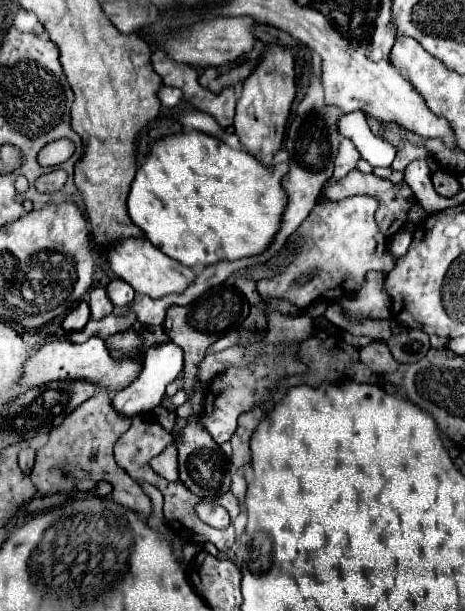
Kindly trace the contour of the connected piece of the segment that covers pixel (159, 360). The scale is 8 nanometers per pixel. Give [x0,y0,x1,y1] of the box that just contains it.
[113,342,183,416]

